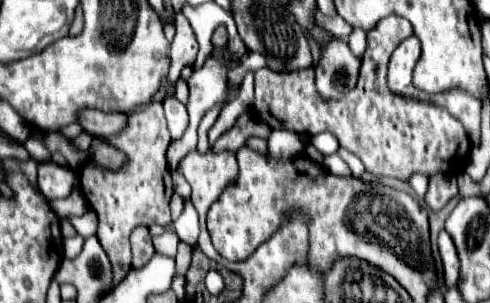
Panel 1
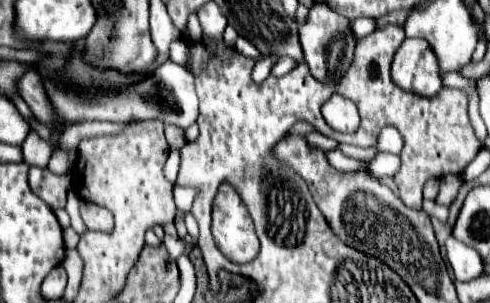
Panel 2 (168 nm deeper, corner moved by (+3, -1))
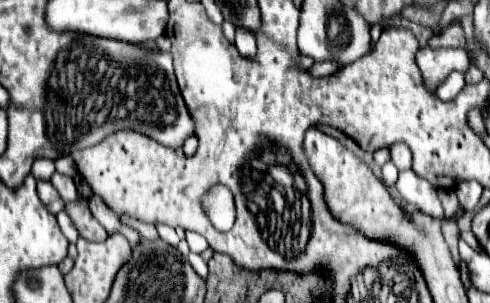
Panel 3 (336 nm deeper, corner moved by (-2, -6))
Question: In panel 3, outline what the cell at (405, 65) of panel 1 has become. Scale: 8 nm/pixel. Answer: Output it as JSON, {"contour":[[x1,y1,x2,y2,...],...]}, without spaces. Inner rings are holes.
{"contour":[[422,47,416,53,416,65,420,67,422,81,428,87,428,91,436,93,438,85,452,71,466,71,468,69,468,55,462,49]]}

